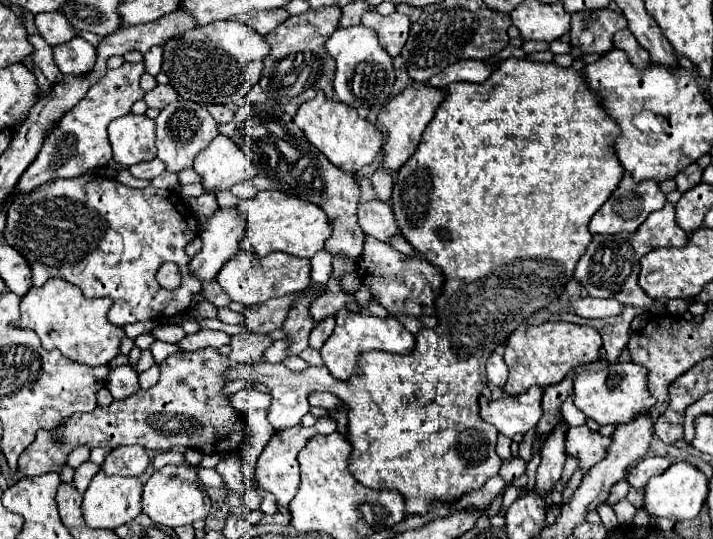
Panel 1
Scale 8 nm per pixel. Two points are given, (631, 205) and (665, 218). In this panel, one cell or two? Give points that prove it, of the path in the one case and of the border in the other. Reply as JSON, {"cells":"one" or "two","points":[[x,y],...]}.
{"cells":"two","points":[[593,234],[609,236],[634,234],[638,227],[646,221],[650,213],[660,210],[667,202]]}

